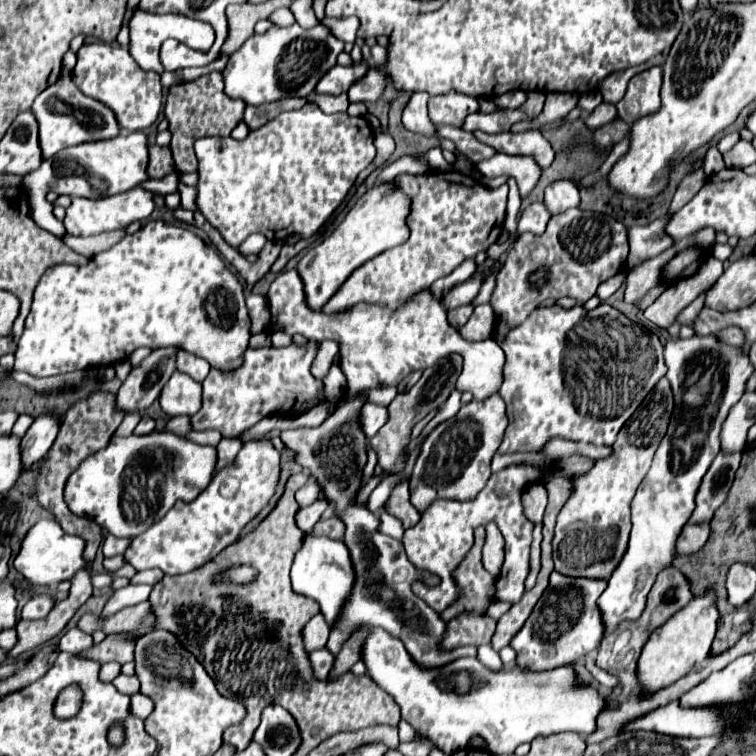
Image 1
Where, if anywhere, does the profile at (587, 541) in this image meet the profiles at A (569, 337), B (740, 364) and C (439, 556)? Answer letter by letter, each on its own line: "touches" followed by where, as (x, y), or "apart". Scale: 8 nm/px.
A: touches (635, 411)
B: touches (645, 476)
C: touches (584, 456)

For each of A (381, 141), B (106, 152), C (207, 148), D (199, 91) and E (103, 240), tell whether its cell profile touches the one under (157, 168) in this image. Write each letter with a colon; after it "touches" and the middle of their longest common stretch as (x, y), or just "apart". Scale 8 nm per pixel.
A: apart
B: touches (148, 160)
C: apart
D: touches (173, 158)
E: apart

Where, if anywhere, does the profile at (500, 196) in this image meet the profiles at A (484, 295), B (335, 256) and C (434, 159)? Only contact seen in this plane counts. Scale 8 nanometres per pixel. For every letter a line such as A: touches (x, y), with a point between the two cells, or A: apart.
A: apart
B: touches (383, 250)
C: touches (442, 170)

